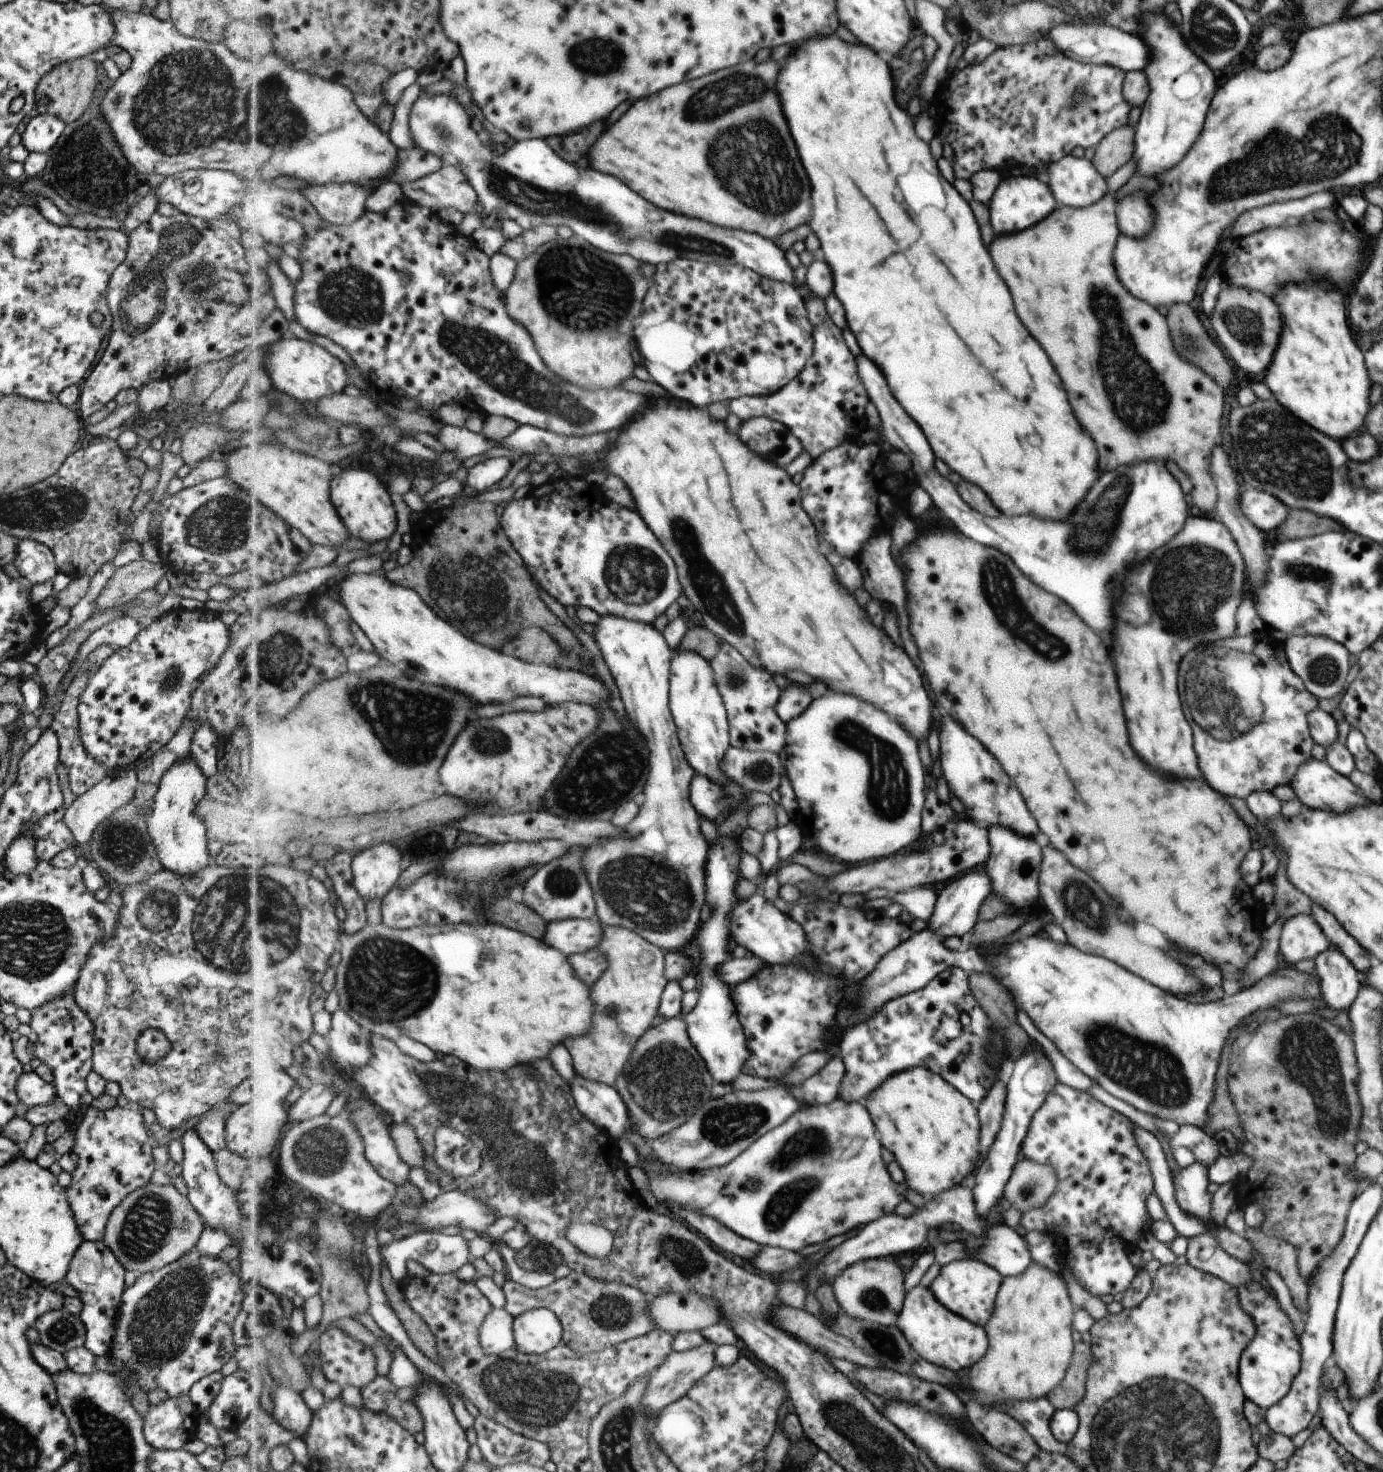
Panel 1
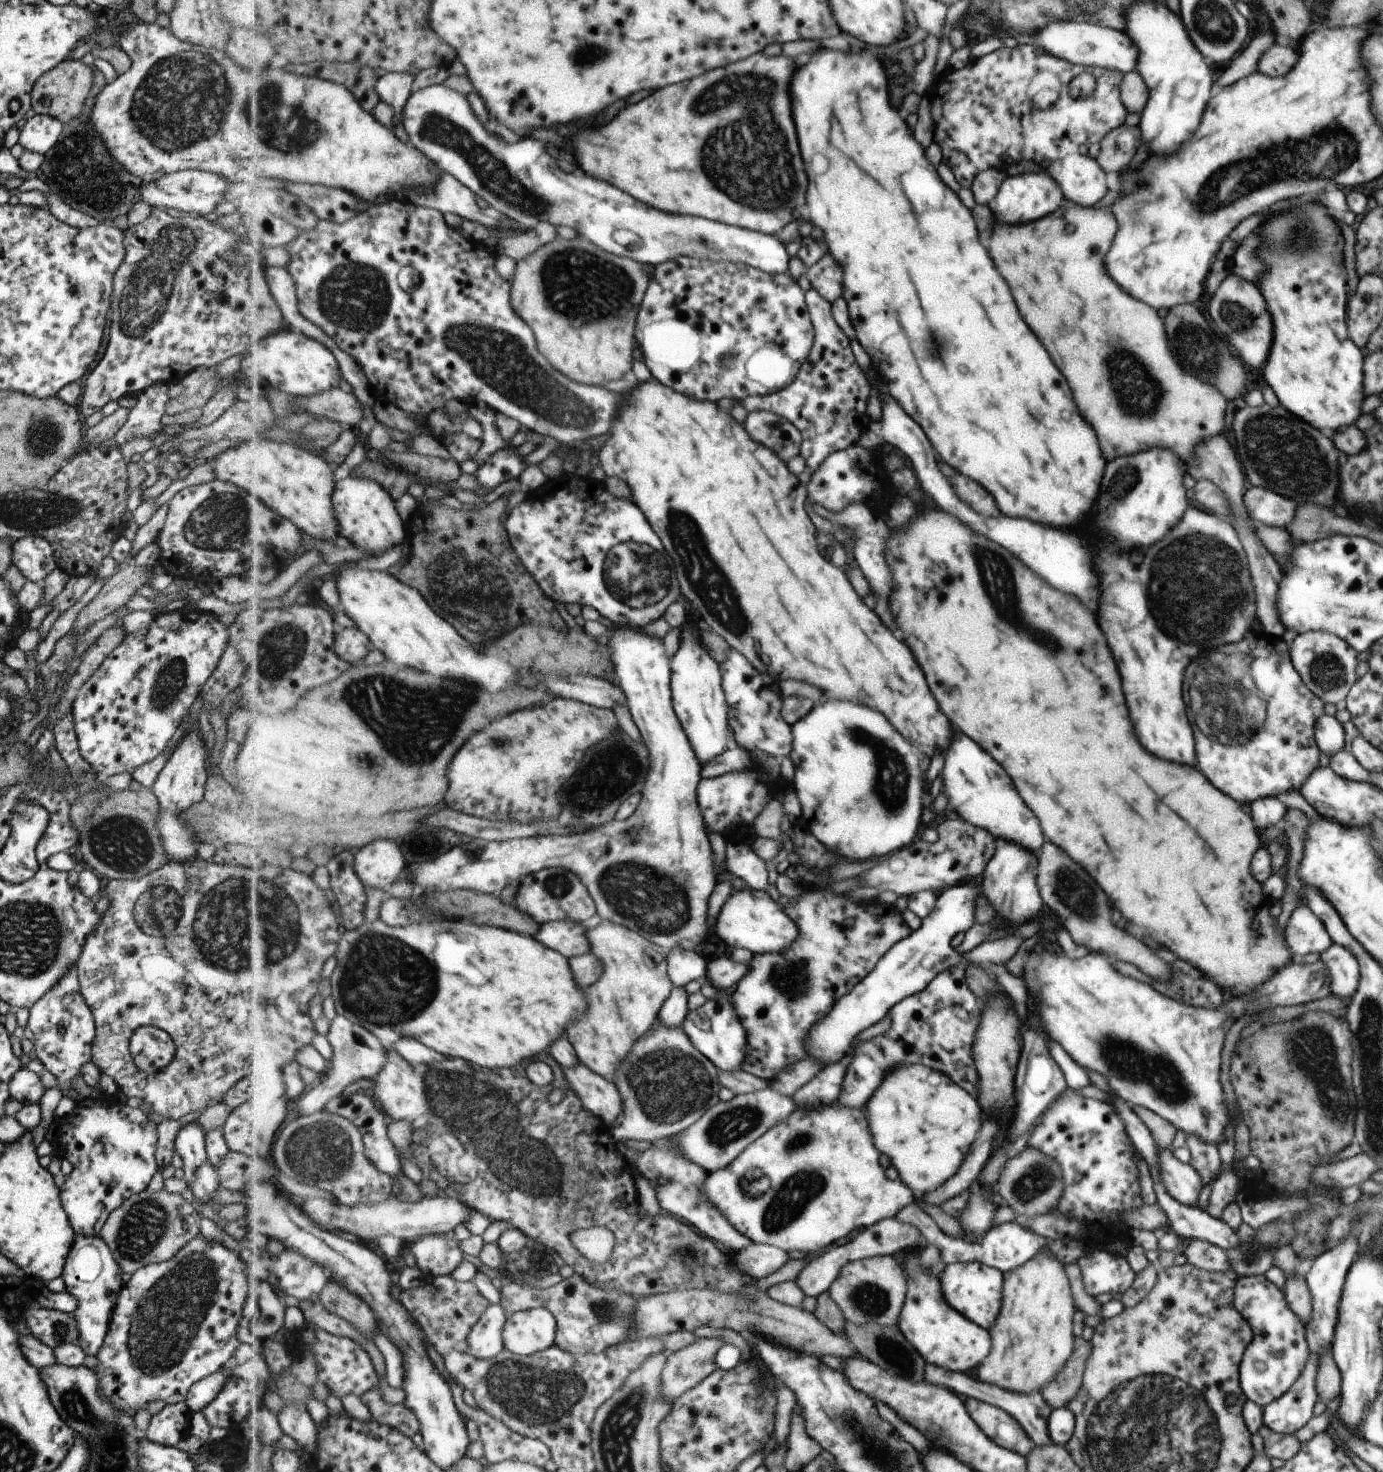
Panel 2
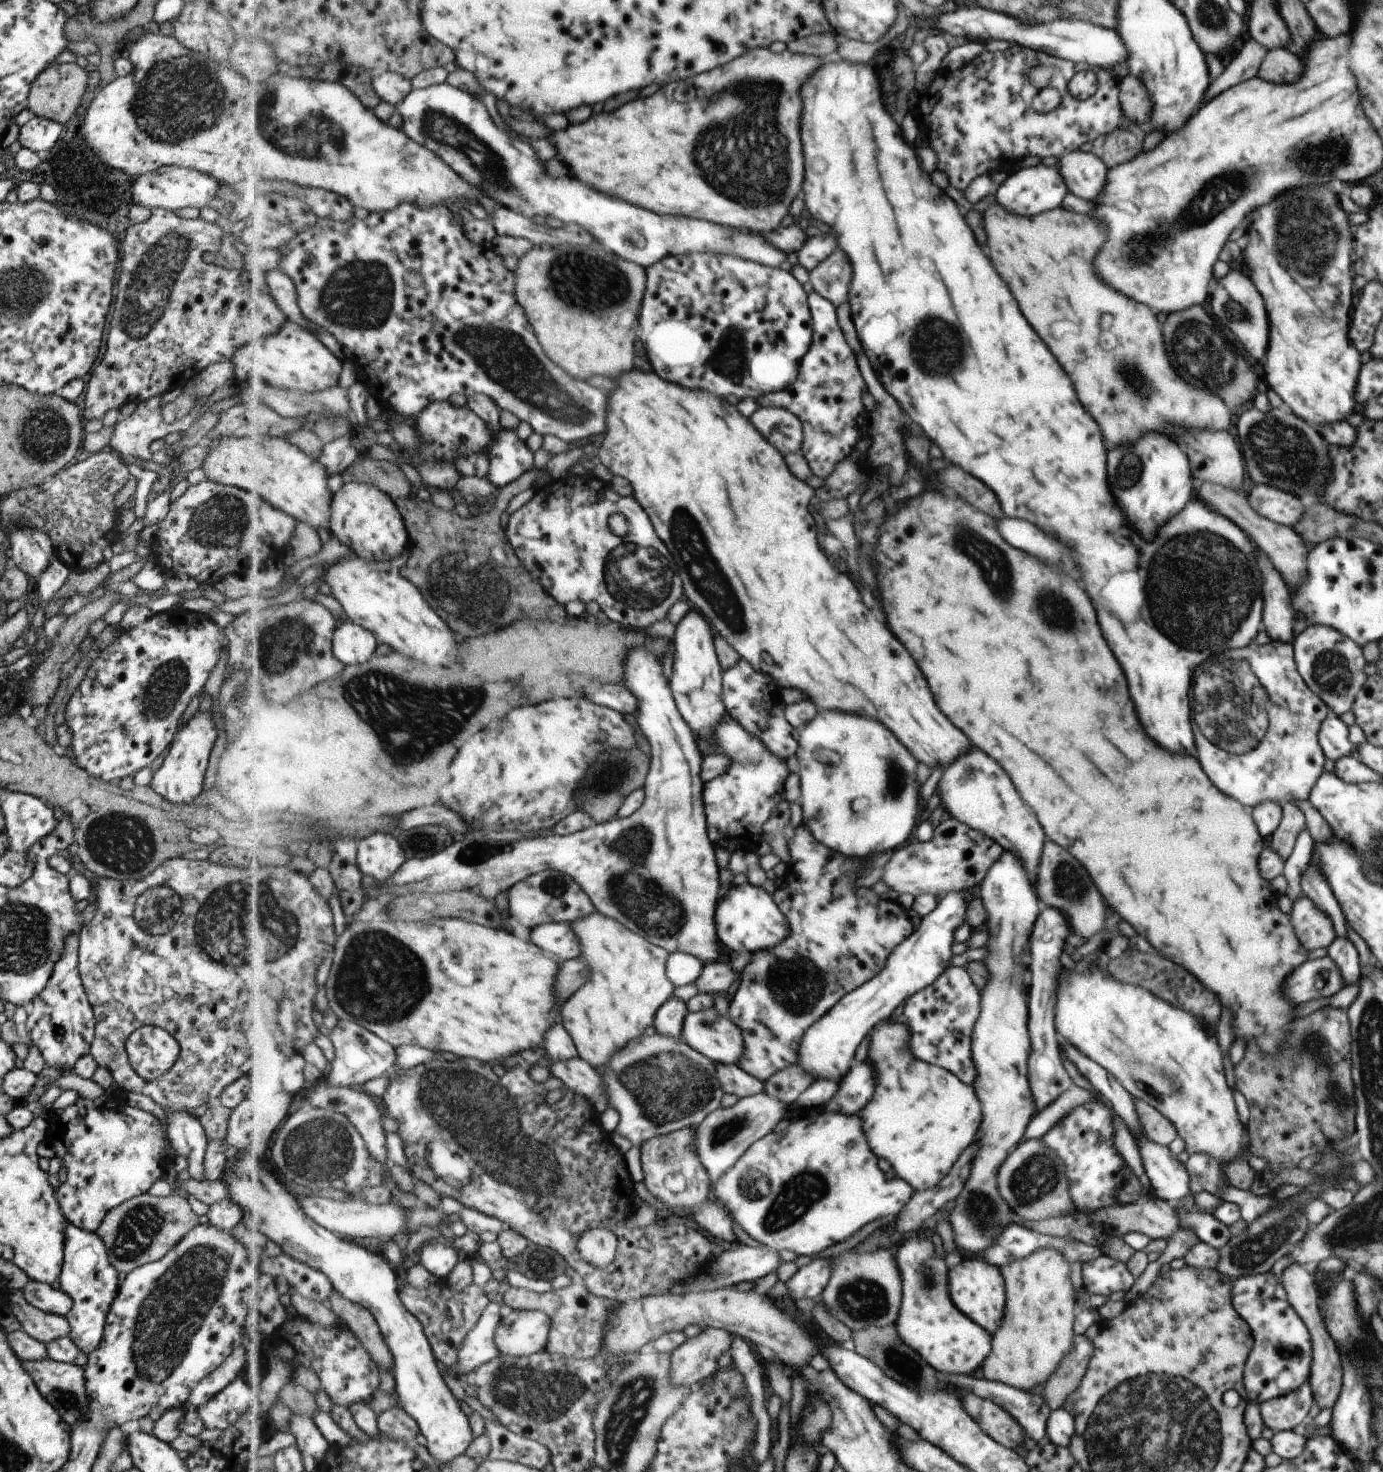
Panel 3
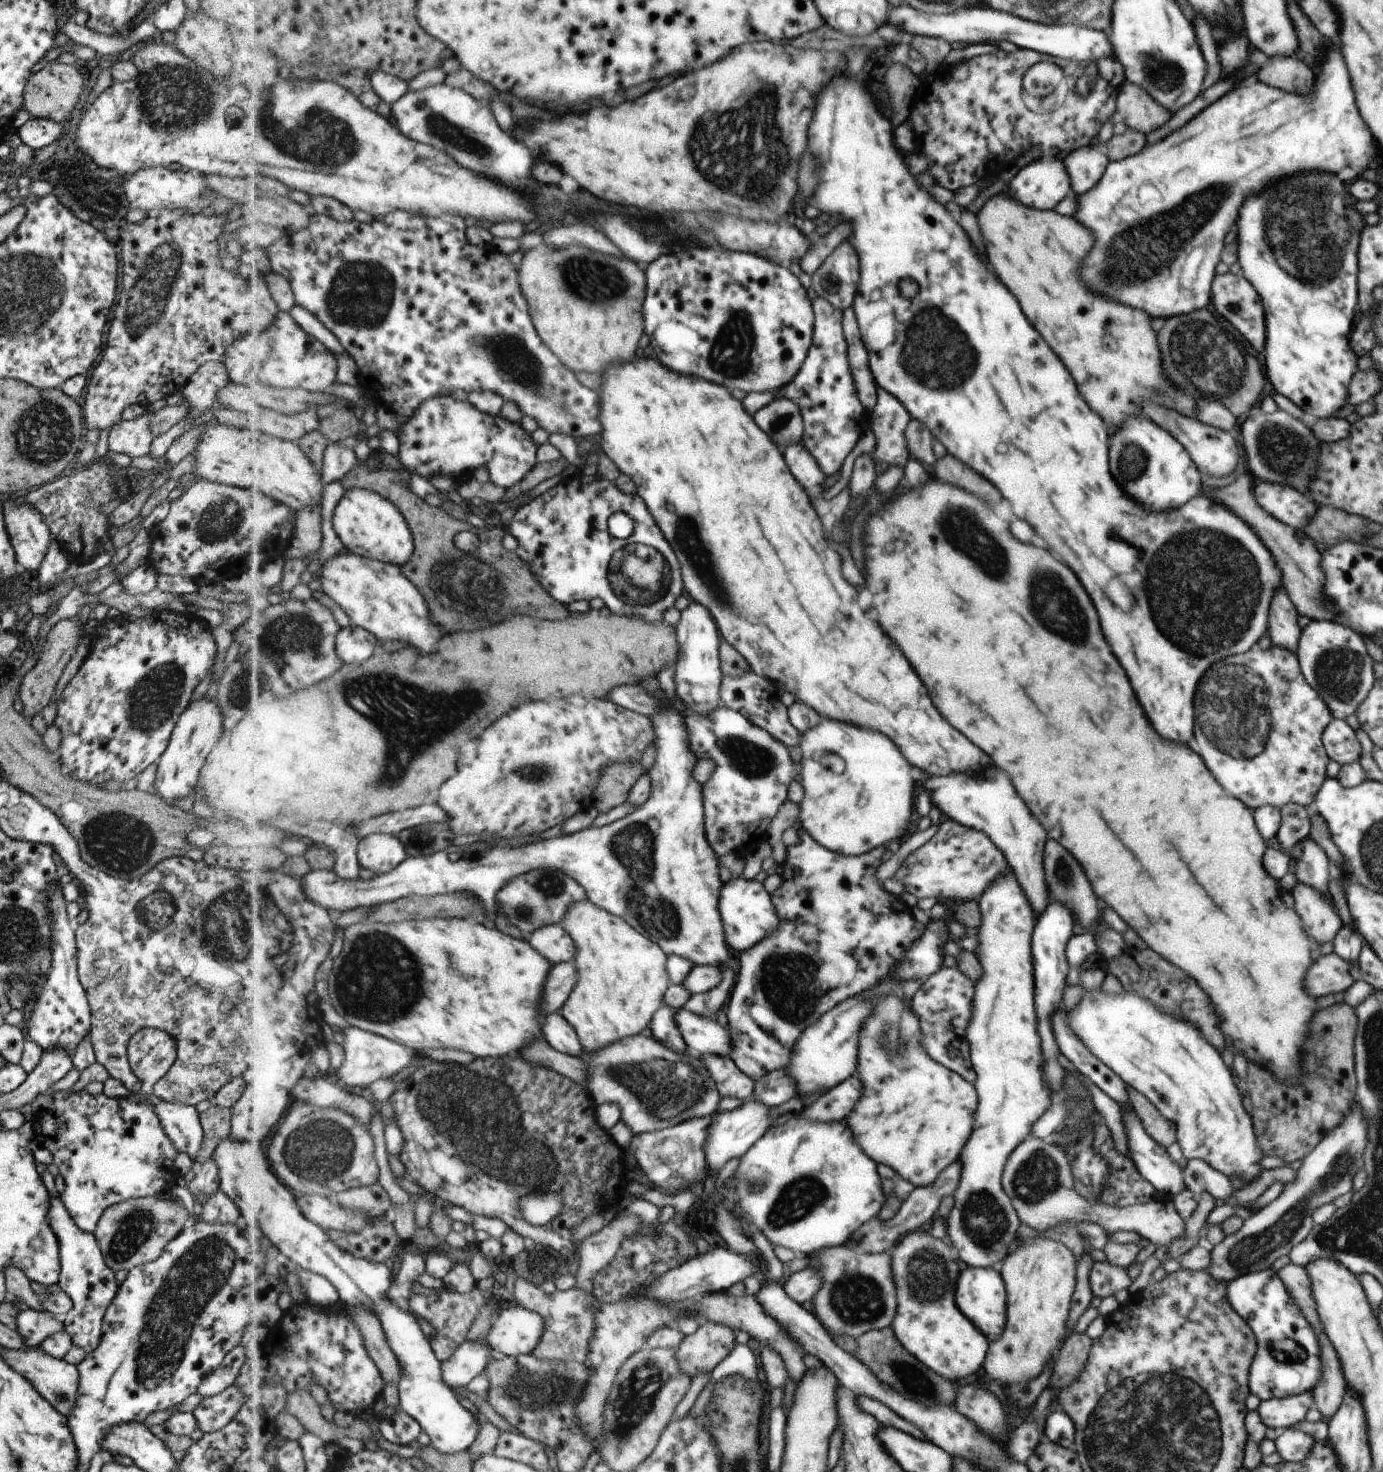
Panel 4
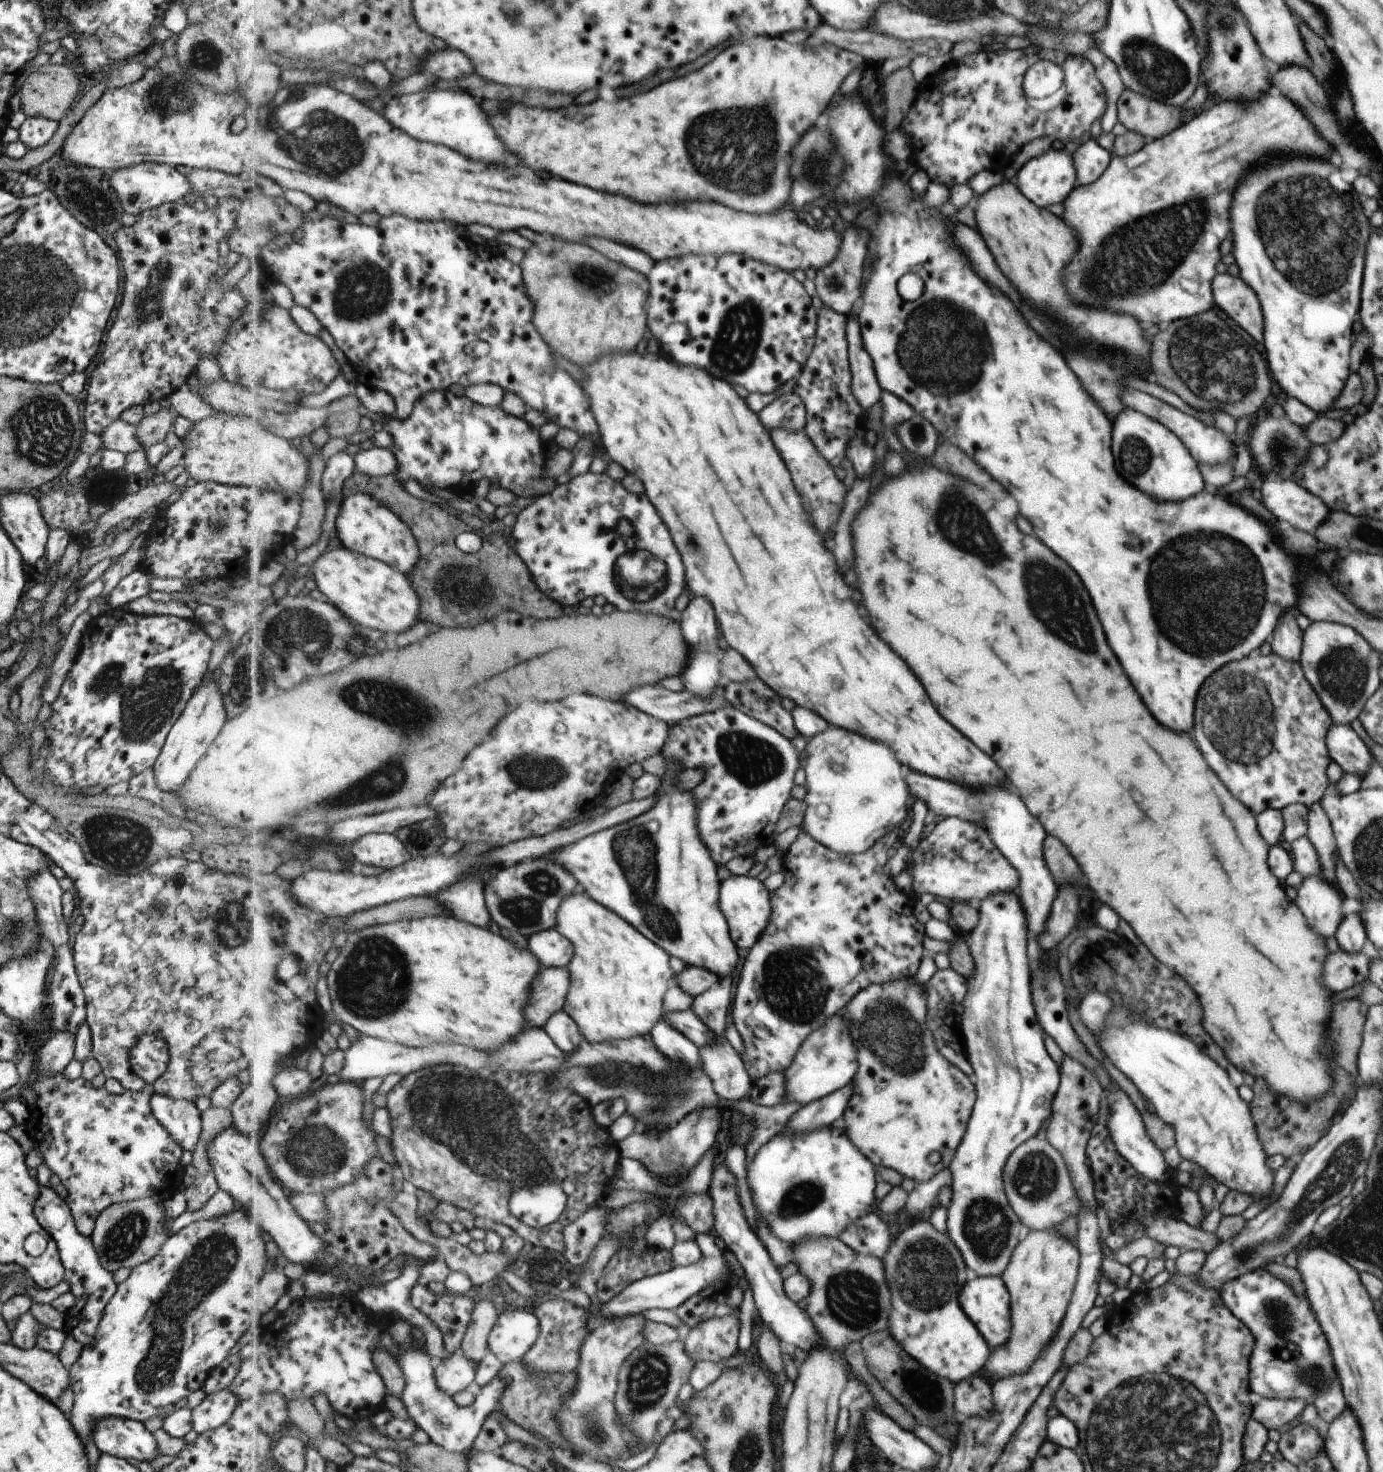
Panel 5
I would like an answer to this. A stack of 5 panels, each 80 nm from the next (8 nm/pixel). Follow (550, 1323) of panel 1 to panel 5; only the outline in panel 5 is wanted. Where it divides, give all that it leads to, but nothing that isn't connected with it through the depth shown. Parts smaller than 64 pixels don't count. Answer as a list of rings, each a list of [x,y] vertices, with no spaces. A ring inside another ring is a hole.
[[[511,1308],[500,1314],[490,1332],[490,1352],[505,1364],[521,1361],[540,1337],[540,1318],[536,1313]]]

